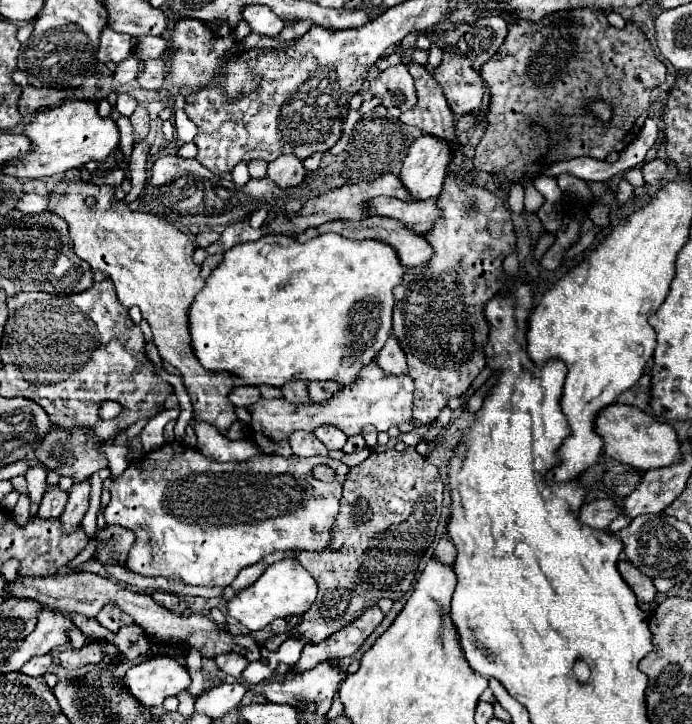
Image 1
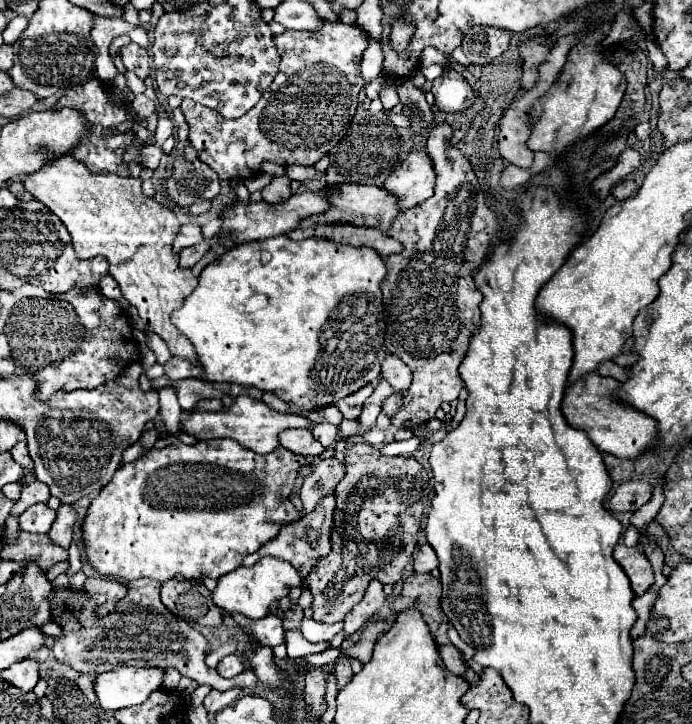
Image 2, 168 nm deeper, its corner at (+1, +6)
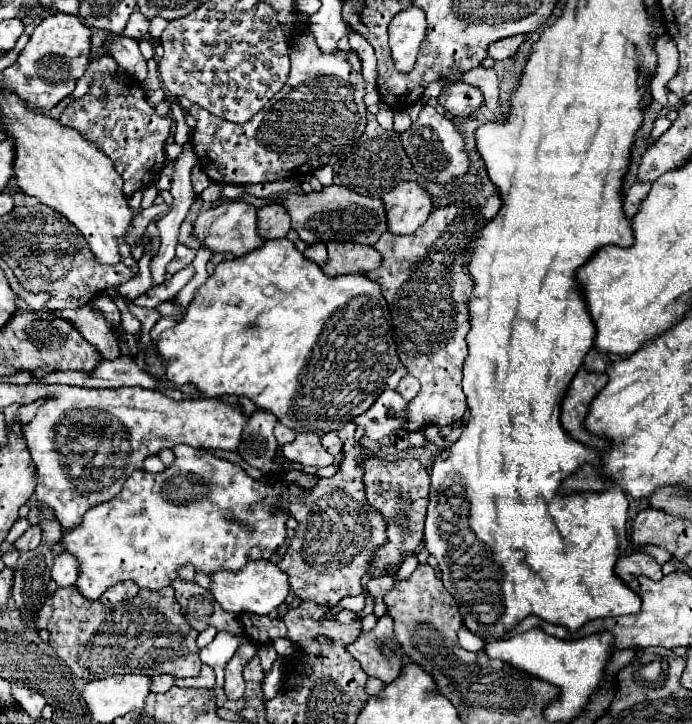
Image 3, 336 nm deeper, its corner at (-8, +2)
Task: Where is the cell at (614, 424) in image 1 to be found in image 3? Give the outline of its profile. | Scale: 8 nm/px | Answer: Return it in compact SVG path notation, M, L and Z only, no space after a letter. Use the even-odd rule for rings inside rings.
M580 368L576 372L576 376L572 378L568 392L562 400L562 428L580 444L592 446L592 442L594 442L596 450L604 450L608 446L608 442L598 436L592 436L582 426L582 422L588 414L588 406L590 406L592 398L606 386L606 382L608 382L606 374Z

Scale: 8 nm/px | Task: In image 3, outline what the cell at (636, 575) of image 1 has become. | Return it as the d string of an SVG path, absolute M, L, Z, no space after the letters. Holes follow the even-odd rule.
M630 552L622 558L618 558L618 562L614 566L614 574L632 592L638 592L638 576L640 574L648 576L650 580L660 580L664 576L660 564L650 554L644 554L644 552Z

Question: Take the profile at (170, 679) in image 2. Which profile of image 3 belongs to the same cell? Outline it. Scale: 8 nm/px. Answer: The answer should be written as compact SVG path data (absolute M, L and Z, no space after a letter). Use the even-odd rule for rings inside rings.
M152 676L152 678L150 678L150 680L152 680L150 692L168 692L168 690L172 688L175 679L176 678L172 676Z

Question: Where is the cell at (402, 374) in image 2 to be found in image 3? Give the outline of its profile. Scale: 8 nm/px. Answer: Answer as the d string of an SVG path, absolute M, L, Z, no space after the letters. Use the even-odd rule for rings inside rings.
M406 374L406 376L400 380L398 388L396 388L396 392L398 392L402 398L406 398L408 402L418 394L418 390L420 390L420 382L418 382L414 376L410 376L410 374Z

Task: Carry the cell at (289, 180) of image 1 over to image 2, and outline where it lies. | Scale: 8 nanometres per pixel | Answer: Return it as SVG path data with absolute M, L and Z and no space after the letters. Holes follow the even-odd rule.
M275 176L263 190L263 200L265 202L281 202L291 196L291 178L287 176Z

